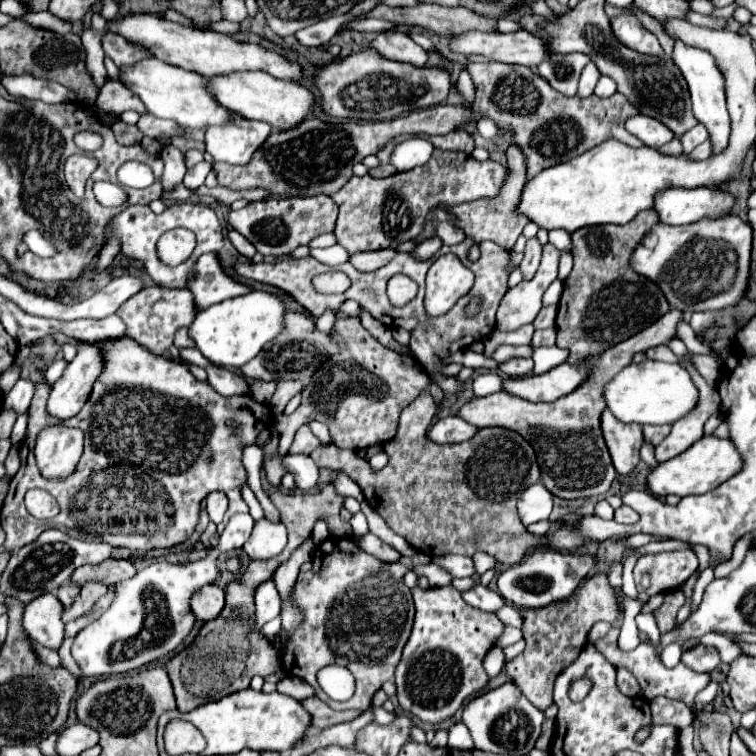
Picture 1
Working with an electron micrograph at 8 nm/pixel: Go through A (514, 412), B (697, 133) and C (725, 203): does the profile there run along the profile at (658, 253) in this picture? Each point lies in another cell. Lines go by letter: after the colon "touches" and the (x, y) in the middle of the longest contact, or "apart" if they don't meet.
A: touches (677, 310)
B: apart
C: touches (693, 222)

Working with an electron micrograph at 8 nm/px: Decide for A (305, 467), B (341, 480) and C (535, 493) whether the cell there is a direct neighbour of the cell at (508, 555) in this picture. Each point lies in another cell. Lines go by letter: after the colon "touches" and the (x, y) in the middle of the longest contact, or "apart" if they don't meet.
A: touches (313, 462)
B: touches (353, 481)
C: touches (516, 503)

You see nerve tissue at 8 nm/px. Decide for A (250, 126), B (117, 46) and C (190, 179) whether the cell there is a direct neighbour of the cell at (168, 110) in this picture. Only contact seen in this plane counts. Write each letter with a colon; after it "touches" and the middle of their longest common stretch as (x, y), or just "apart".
A: touches (218, 123)
B: touches (135, 62)
C: apart

